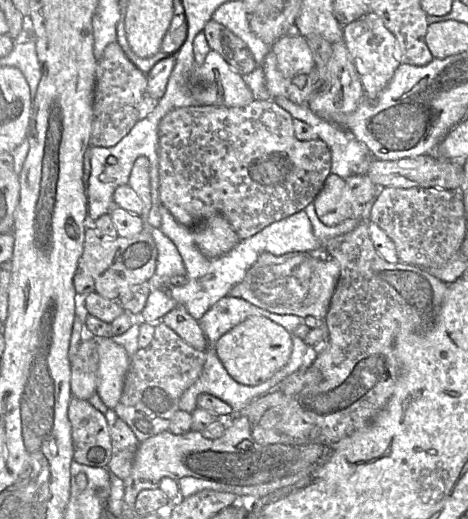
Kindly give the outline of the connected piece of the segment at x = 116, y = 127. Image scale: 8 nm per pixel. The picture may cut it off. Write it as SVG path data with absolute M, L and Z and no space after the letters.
M117 41L111 42L97 64L90 145L112 147L131 131L138 121L138 109L146 88L147 74L133 64Z

